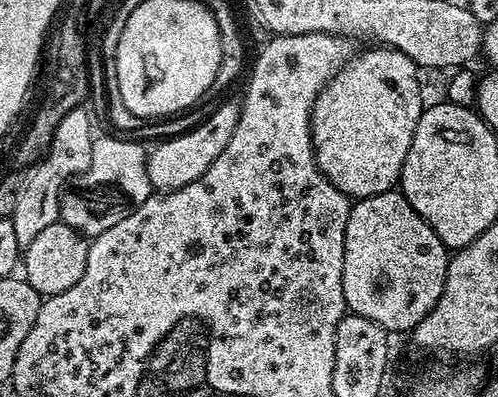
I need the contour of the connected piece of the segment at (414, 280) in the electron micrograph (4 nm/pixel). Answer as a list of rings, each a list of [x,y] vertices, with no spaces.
[[[391,191],[357,198],[350,206],[348,227],[344,231],[344,271],[342,286],[347,310],[356,315],[364,315],[364,319],[372,319],[380,328],[394,333],[409,334],[420,319],[436,307],[440,295],[444,291],[446,268],[450,262],[448,250],[436,231],[416,215],[414,208],[401,192]]]

